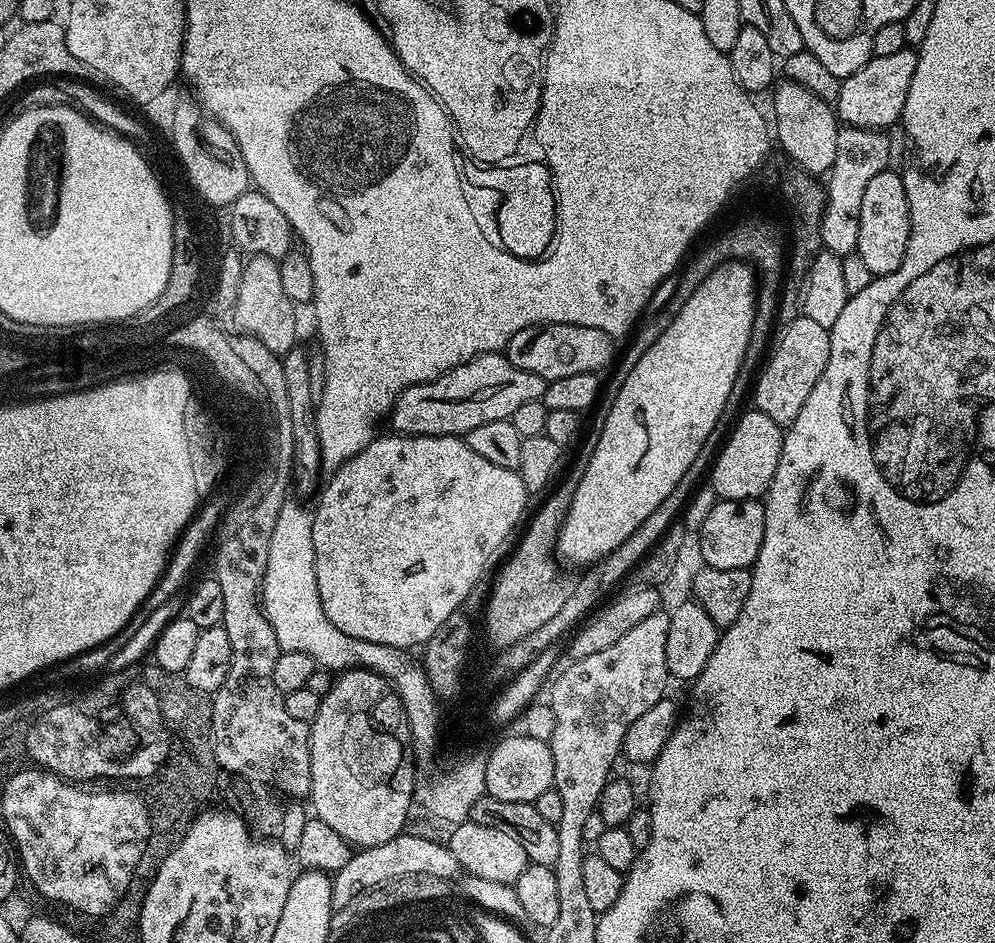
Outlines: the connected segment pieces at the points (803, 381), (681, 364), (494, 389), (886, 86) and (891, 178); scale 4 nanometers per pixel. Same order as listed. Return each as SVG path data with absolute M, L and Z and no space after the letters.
M801 314L796 321L784 326L780 333L776 349L774 344L755 377L754 408L766 414L766 418L774 418L776 424L787 426L794 422L794 418L798 418L806 398L810 398L810 390L814 390L818 378L822 378L826 362L830 362L830 331L818 326L814 318Z
M729 260L720 264L698 290L675 309L676 317L665 323L654 346L638 358L618 394L611 397L612 405L604 416L600 433L594 438L593 453L585 464L585 472L578 476L576 488L570 494L570 510L556 539L556 552L561 561L591 566L609 556L638 530L638 526L642 526L642 522L646 522L646 518L650 518L650 514L654 514L654 510L658 510L658 506L662 506L662 502L666 502L670 490L678 486L710 432L714 431L726 400L730 398L754 326L757 291L758 276L751 263Z
M487 352L430 382L405 388L404 393L396 399L396 405L390 413L391 431L401 436L458 436L464 438L470 430L474 430L474 426L482 426L482 422L507 420L514 414L514 410L518 410L518 406L541 399L545 387L546 381L538 378L538 374L526 374L526 370L518 370L518 366L508 361L507 355Z
M908 46L894 54L873 56L862 70L854 70L854 74L840 81L840 93L834 101L837 117L850 128L888 130L904 115L906 94L910 94L910 82L917 66L918 55Z
M886 170L877 174L866 185L862 197L862 214L858 222L858 242L855 255L860 256L864 268L873 277L885 276L898 266L902 266L902 258L906 258L906 246L910 242L910 206L906 198L906 186L903 175L899 171Z

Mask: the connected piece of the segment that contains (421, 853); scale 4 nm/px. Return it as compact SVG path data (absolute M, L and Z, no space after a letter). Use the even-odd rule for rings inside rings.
M403 832L380 846L361 848L353 853L346 865L333 875L332 904L335 909L348 906L354 897L358 897L367 888L408 874L434 874L452 880L461 870L460 863L445 843Z

